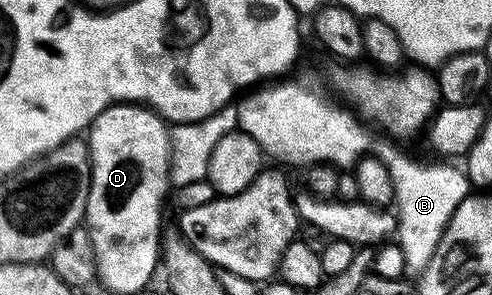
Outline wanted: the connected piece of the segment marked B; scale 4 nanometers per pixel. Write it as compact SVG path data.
M388 155L384 161L397 185L395 215L398 221L395 240L403 250L406 273L417 278L431 262L459 202L470 195L471 181L462 169L460 172L449 164L415 164L409 156Z

